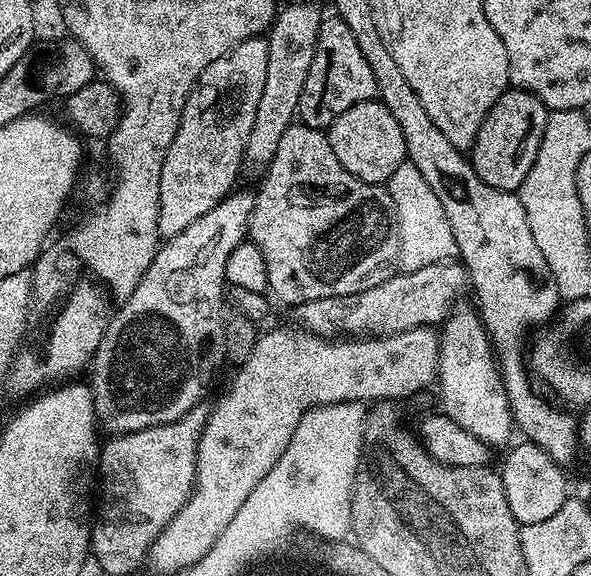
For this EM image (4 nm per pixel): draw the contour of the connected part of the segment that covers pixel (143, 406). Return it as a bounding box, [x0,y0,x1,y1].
[90,191,255,434]

